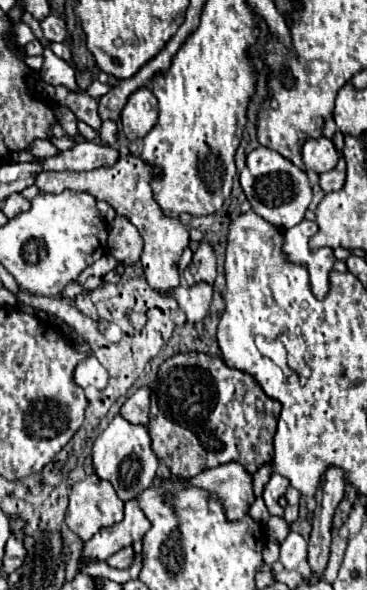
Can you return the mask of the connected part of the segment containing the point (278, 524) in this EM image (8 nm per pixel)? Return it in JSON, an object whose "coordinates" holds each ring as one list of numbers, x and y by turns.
{"coordinates":[[270,516,270,520,266,522,266,530,268,530,268,540,274,544,282,544,290,532,288,524,278,516]]}

